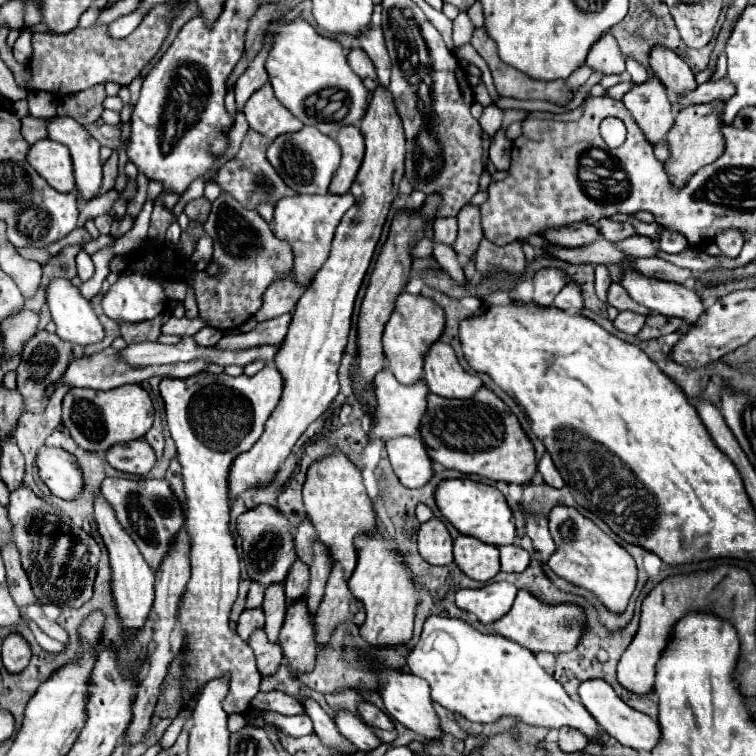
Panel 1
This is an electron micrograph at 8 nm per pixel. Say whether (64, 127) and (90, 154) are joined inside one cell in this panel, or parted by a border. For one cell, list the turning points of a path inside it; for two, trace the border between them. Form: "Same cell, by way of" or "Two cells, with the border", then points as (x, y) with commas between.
Same cell, by way of (79, 136)

